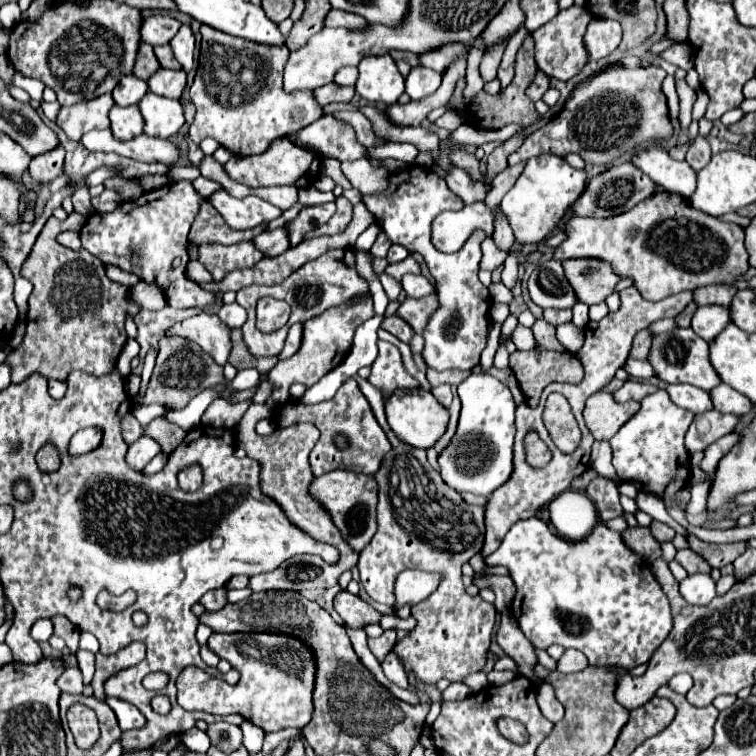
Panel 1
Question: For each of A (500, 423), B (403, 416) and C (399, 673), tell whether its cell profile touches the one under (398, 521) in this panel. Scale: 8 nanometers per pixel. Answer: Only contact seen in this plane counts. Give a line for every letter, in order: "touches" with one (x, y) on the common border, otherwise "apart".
A: touches (447, 484)
B: touches (412, 445)
C: touches (400, 662)

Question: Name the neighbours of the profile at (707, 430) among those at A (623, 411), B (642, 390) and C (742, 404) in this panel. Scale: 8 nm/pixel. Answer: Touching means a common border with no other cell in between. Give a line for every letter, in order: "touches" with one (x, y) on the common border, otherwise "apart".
A: apart
B: apart
C: touches (725, 412)

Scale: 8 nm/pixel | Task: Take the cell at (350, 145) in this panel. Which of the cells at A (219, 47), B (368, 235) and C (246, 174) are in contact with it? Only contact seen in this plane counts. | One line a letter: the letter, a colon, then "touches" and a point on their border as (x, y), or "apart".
A: touches (306, 126)
B: apart
C: touches (304, 146)

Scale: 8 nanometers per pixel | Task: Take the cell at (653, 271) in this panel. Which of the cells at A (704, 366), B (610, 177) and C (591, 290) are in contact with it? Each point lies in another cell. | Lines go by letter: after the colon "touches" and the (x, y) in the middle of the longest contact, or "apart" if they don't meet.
A: apart
B: touches (617, 214)
C: touches (598, 258)

